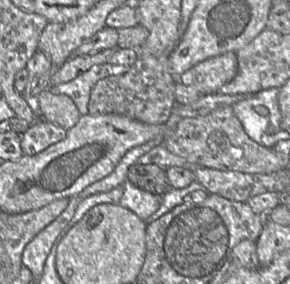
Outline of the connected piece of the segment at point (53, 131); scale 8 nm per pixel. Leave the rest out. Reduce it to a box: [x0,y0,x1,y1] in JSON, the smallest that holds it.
[21,112,67,155]

